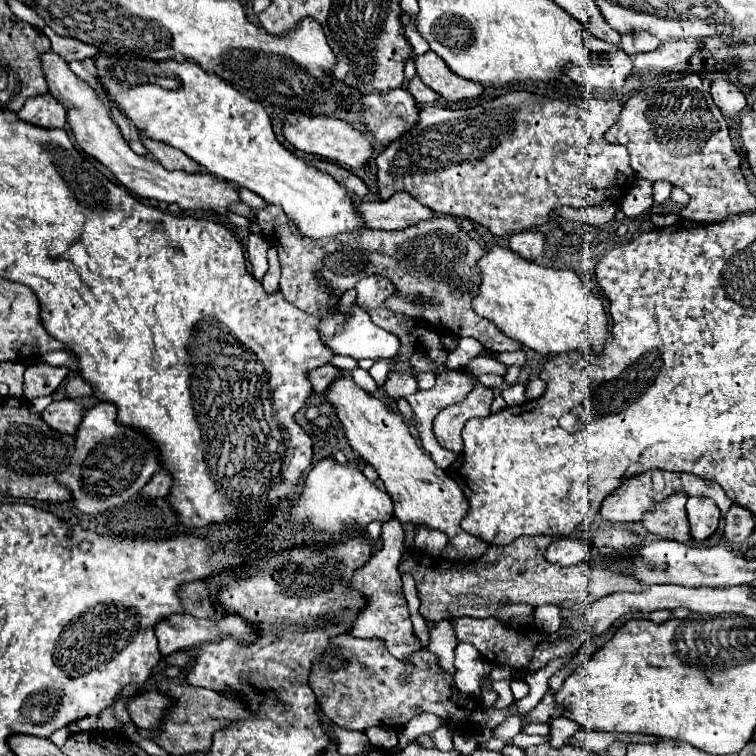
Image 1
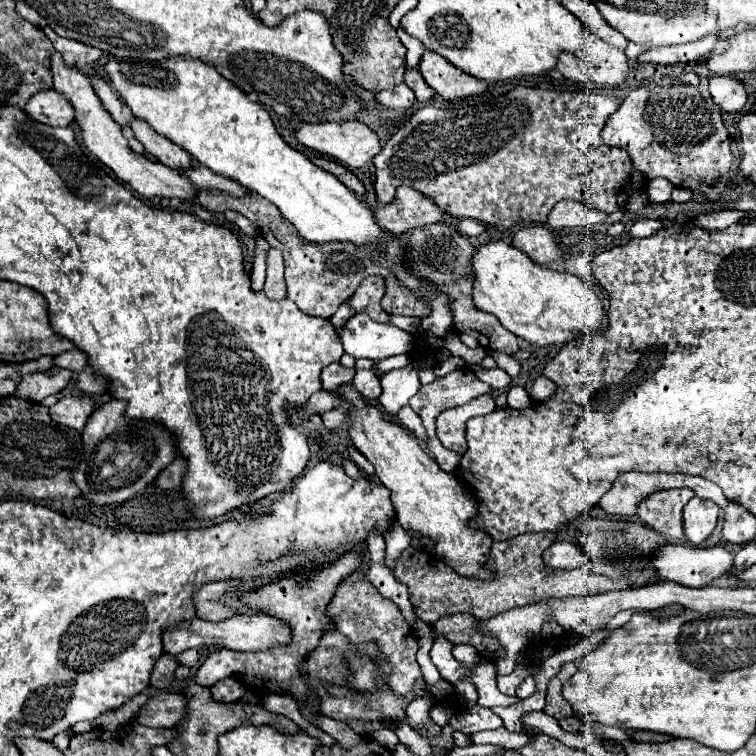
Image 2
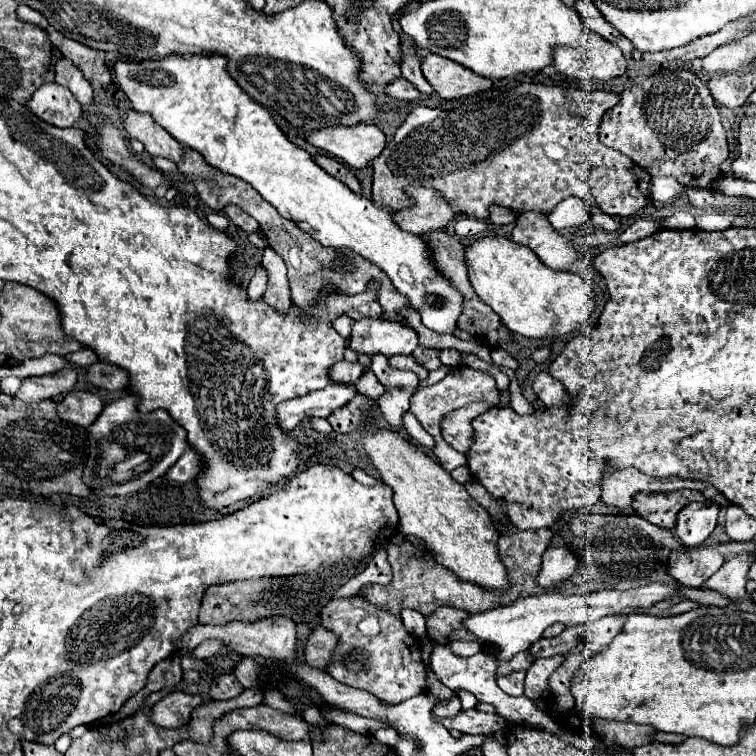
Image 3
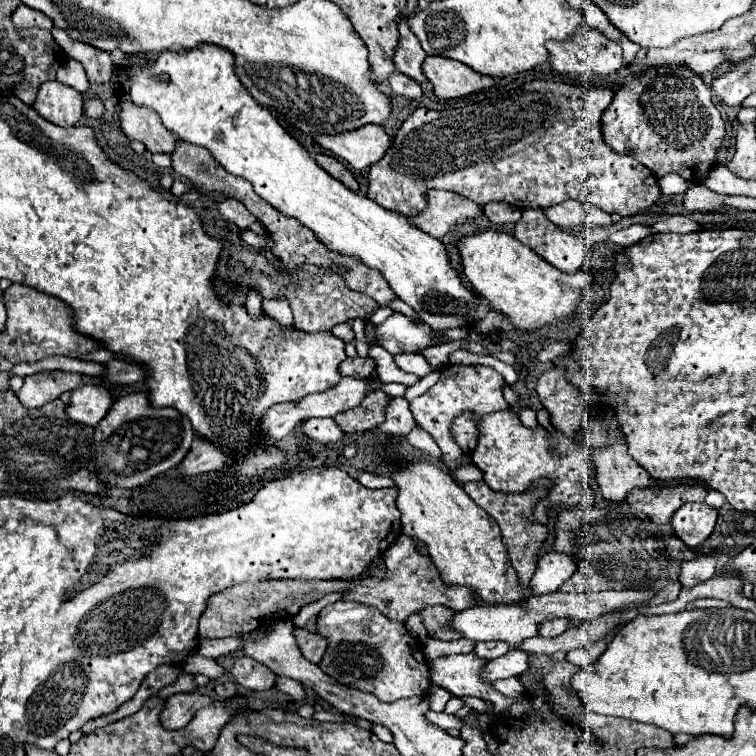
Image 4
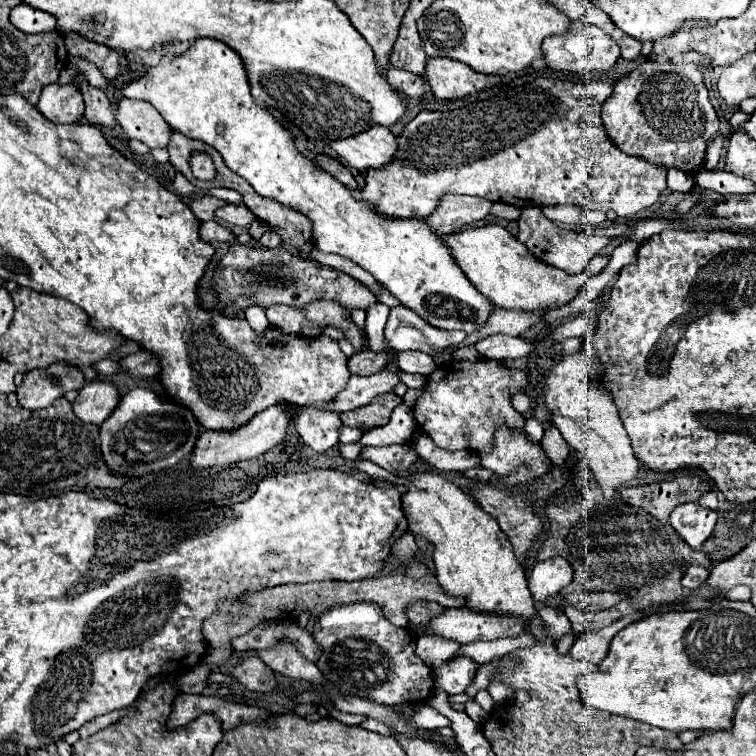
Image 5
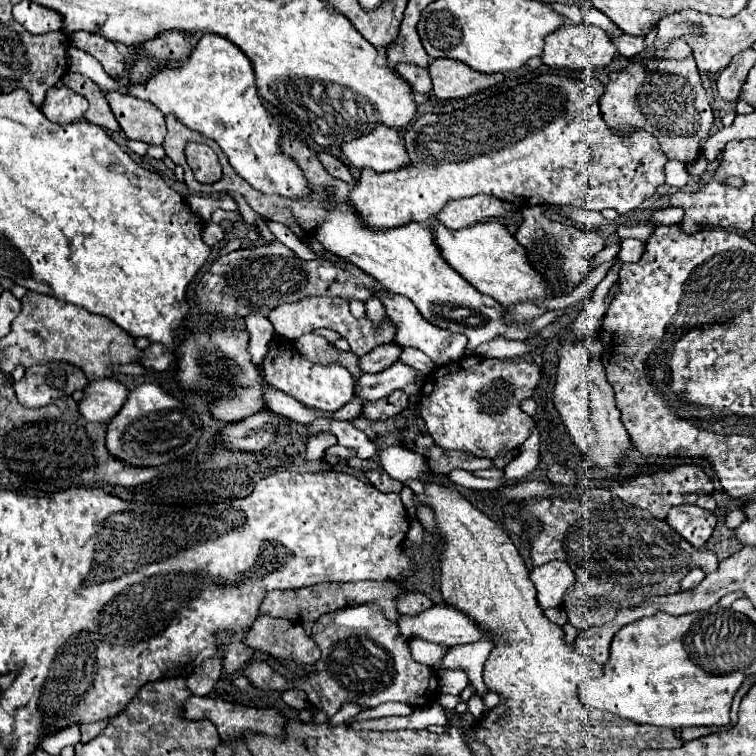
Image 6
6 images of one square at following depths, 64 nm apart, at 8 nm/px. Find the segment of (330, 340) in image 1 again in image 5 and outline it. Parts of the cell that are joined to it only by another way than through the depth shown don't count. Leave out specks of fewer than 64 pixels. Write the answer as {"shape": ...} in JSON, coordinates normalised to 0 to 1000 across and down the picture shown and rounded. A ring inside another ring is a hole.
{"shape":[[[534,402],[516,407],[516,418],[508,434],[508,450],[521,466],[556,463],[569,471],[585,471],[601,463],[616,447],[608,437],[582,437],[569,434],[550,413],[542,413]]]}

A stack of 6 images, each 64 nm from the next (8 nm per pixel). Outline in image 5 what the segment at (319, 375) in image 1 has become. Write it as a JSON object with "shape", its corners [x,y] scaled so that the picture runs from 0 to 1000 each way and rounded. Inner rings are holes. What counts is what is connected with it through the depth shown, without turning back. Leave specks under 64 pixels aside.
{"shape":[[[481,463],[481,466],[474,466],[474,468],[463,471],[460,487],[463,487],[466,495],[492,497],[492,495],[503,492],[519,474],[521,474],[521,466],[516,466],[516,463],[505,463],[505,466]]]}

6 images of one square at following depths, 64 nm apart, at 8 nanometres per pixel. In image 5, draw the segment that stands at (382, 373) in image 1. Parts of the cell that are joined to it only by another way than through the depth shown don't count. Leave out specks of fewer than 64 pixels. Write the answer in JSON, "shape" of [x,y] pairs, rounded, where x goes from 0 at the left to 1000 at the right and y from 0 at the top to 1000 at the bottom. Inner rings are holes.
{"shape":[[[532,466],[529,474],[524,471],[524,476],[529,481],[529,489],[534,489],[534,492],[553,492],[558,497],[569,497],[571,489],[577,487],[574,474],[561,468],[561,466]]]}

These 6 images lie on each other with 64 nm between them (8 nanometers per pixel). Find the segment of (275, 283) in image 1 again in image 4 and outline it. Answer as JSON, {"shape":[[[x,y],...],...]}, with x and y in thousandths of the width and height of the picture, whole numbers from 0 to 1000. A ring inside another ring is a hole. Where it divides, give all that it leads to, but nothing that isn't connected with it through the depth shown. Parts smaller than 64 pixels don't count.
{"shape":[[[349,397],[347,407],[349,407],[349,415],[362,421],[370,431],[376,431],[376,434],[389,431],[389,421],[386,421],[386,410],[381,405],[381,399],[376,399],[376,397]]]}

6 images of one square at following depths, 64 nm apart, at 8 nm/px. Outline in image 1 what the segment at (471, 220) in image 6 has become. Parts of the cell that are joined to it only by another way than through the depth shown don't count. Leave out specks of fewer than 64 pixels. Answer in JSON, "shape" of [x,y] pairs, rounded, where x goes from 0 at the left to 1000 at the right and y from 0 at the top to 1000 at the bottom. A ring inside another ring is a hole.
{"shape":[[[526,254],[511,267],[479,267],[474,270],[487,302],[492,304],[534,304],[556,291],[571,291],[574,278],[548,265],[540,254]]]}

